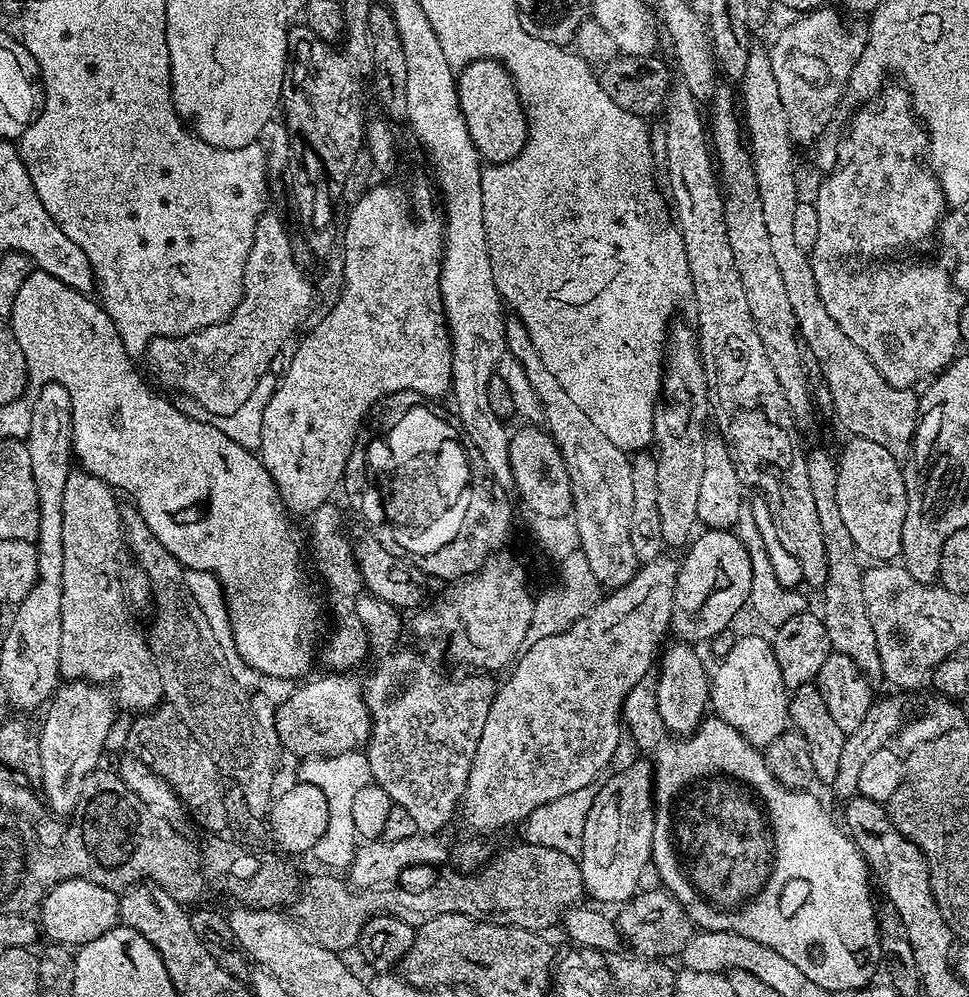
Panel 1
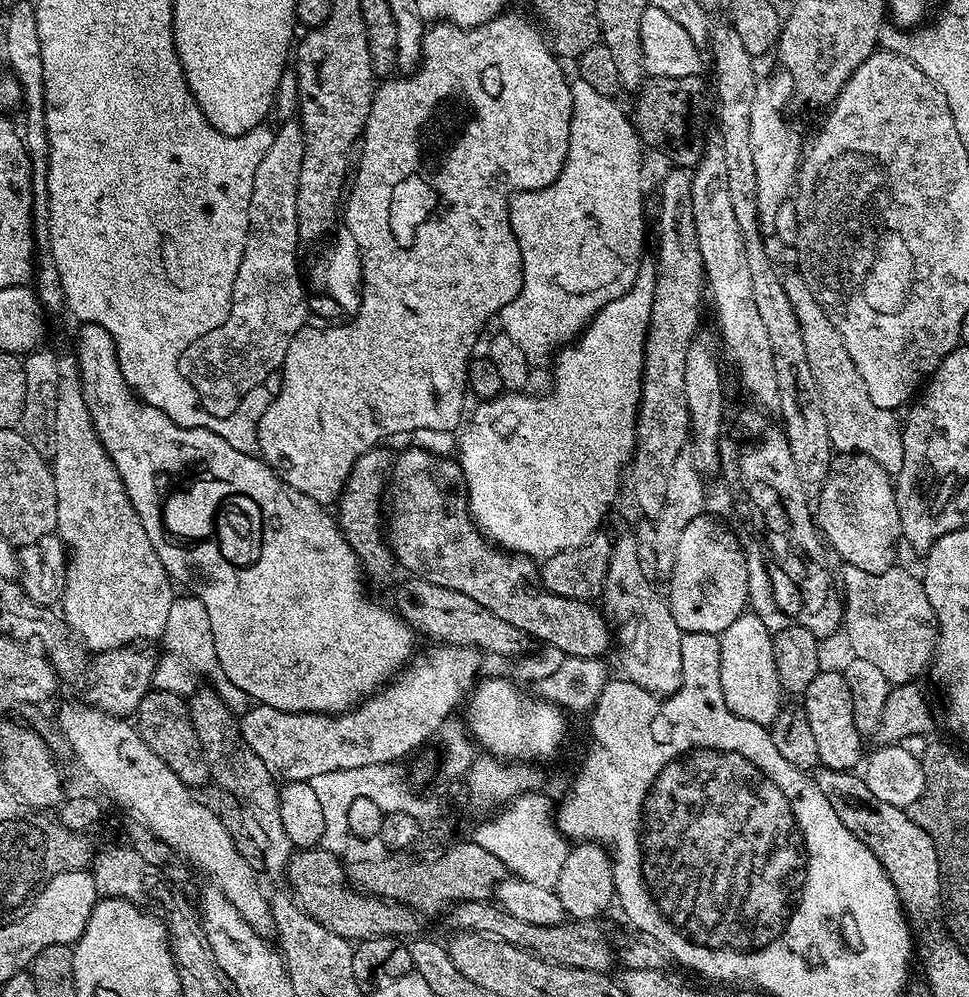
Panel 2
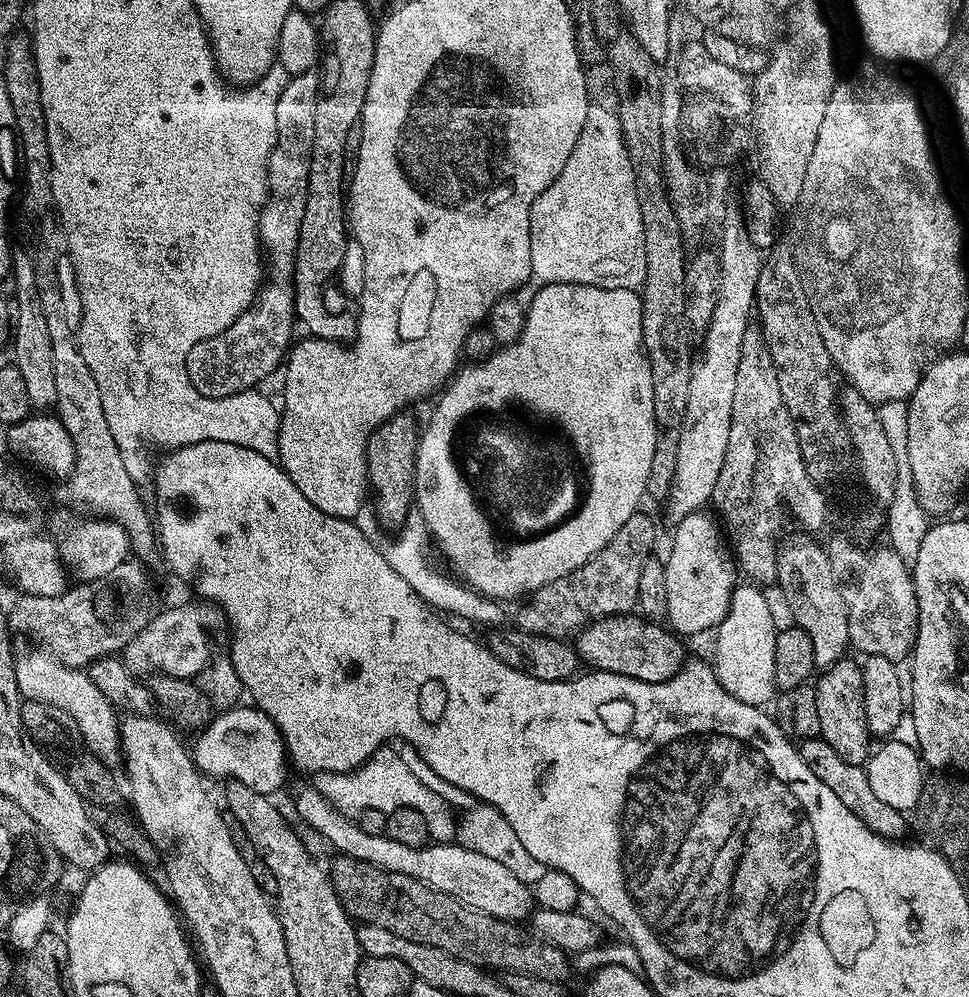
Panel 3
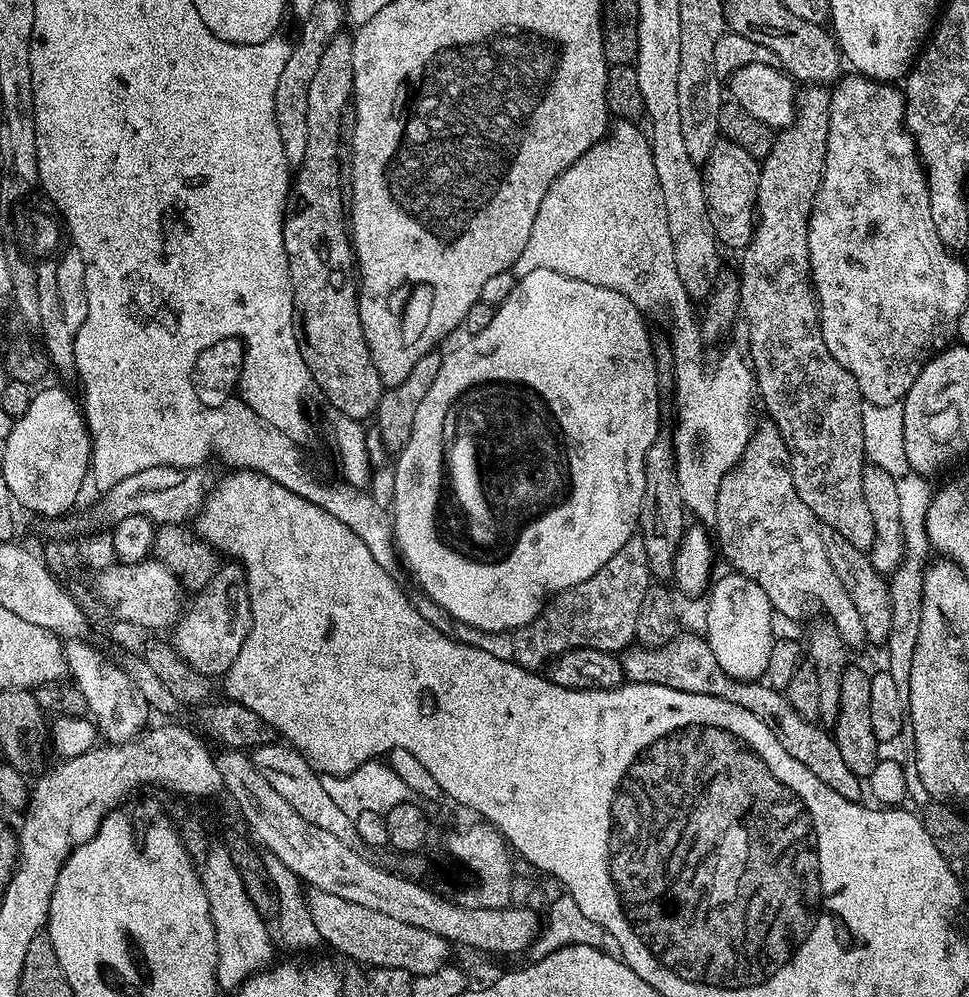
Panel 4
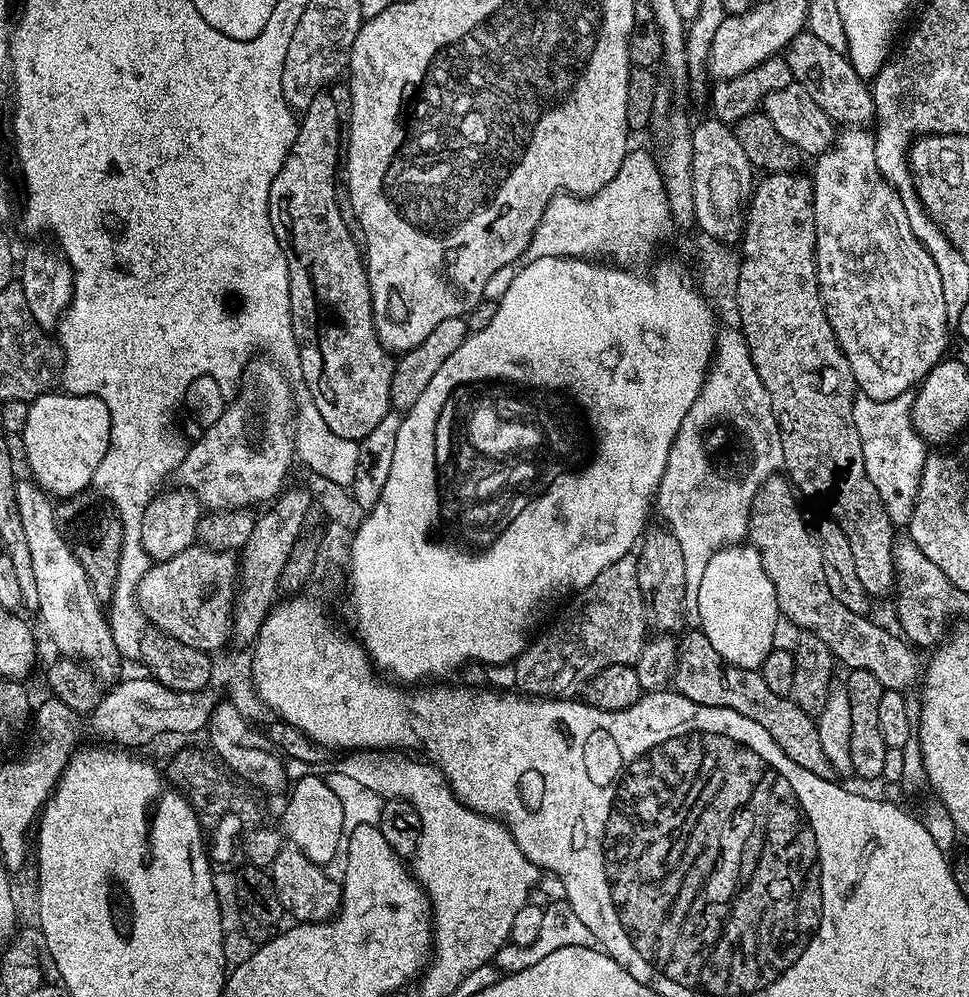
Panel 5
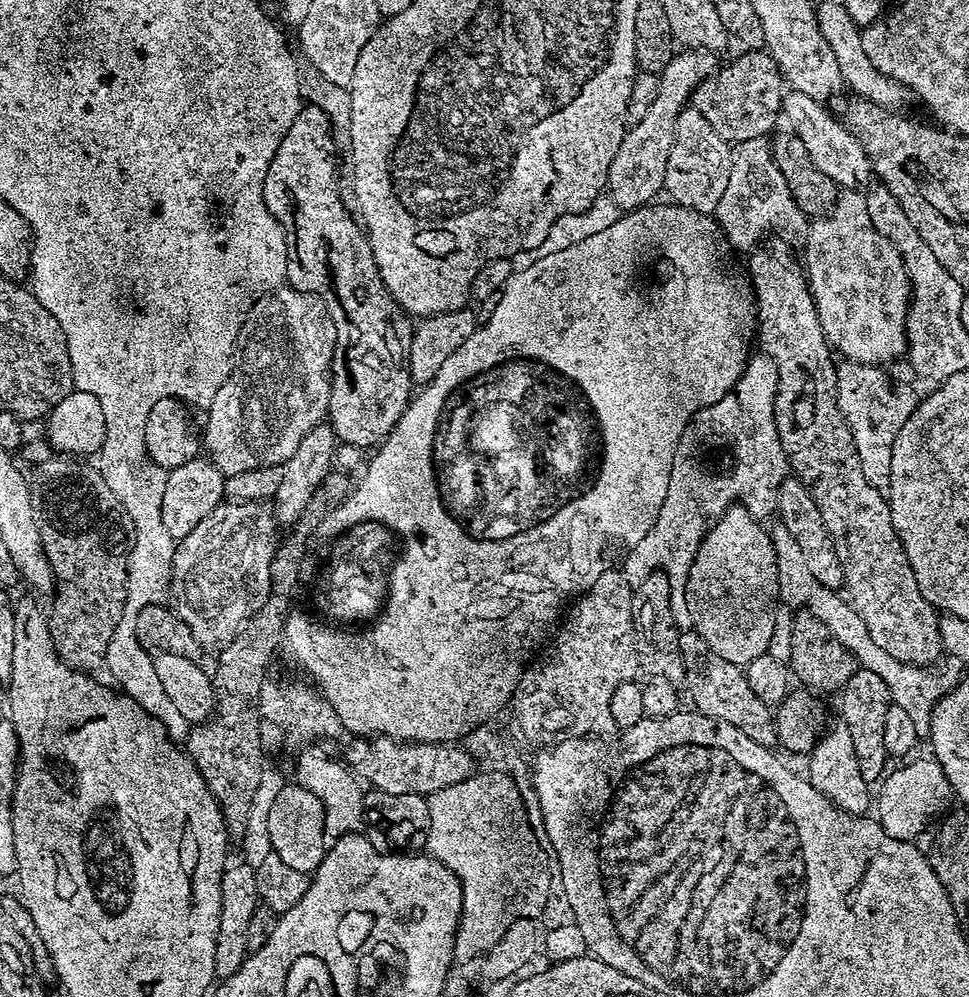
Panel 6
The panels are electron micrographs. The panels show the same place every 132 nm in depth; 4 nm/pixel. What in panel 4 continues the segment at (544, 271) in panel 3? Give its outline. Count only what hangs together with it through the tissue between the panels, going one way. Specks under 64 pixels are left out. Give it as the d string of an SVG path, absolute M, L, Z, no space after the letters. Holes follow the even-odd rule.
M616 120L609 127L608 134L603 136L574 166L570 166L550 186L546 198L542 198L542 206L538 206L538 214L534 218L534 230L530 230L530 242L526 250L520 255L520 264L524 272L533 272L535 268L555 268L562 276L569 276L582 282L594 282L594 286L606 286L610 290L618 290L624 296L634 302L634 306L645 314L651 312L665 312L668 315L668 324L672 327L671 343L674 345L672 353L672 374L674 377L674 397L676 396L676 428L671 429L672 445L676 451L676 469L678 470L678 490L682 490L682 502L689 513L697 516L695 518L701 525L712 526L716 523L716 503L718 502L718 488L722 486L722 478L730 474L730 470L742 458L746 446L750 442L754 431L754 419L752 420L752 407L758 404L758 393L756 390L756 378L750 367L749 361L743 355L736 352L724 352L712 368L704 365L704 347L706 341L702 335L701 325L698 323L698 308L691 296L688 295L682 278L678 278L678 270L674 266L674 242L670 242L670 226L666 222L666 206L662 202L662 190L658 186L658 174L654 170L654 158L652 157L652 146L645 129L639 123L630 120Z

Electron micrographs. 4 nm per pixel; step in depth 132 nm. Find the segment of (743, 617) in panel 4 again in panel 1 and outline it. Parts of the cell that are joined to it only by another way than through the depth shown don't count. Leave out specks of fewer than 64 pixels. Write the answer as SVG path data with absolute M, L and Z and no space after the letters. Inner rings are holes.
M744 636L735 641L733 648L719 661L716 672L710 676L710 708L719 719L726 721L749 744L764 750L783 732L789 731L788 701L789 689L782 682L782 670L778 670L778 658L774 658L771 643L760 636Z

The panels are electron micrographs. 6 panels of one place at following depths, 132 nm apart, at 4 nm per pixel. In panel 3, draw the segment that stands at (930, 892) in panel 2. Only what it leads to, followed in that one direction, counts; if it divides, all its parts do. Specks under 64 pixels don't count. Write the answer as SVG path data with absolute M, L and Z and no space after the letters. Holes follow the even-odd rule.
M819 738L801 739L798 751L802 762L806 762L814 778L818 778L818 782L829 788L840 799L842 806L854 813L870 831L889 838L903 837L900 835L908 828L907 822L904 821L907 820L905 813L894 810L894 806L886 806L886 802L874 798L874 790L870 790L868 774L863 767L847 764L842 758L838 758L838 754L834 754L834 750L826 741Z

